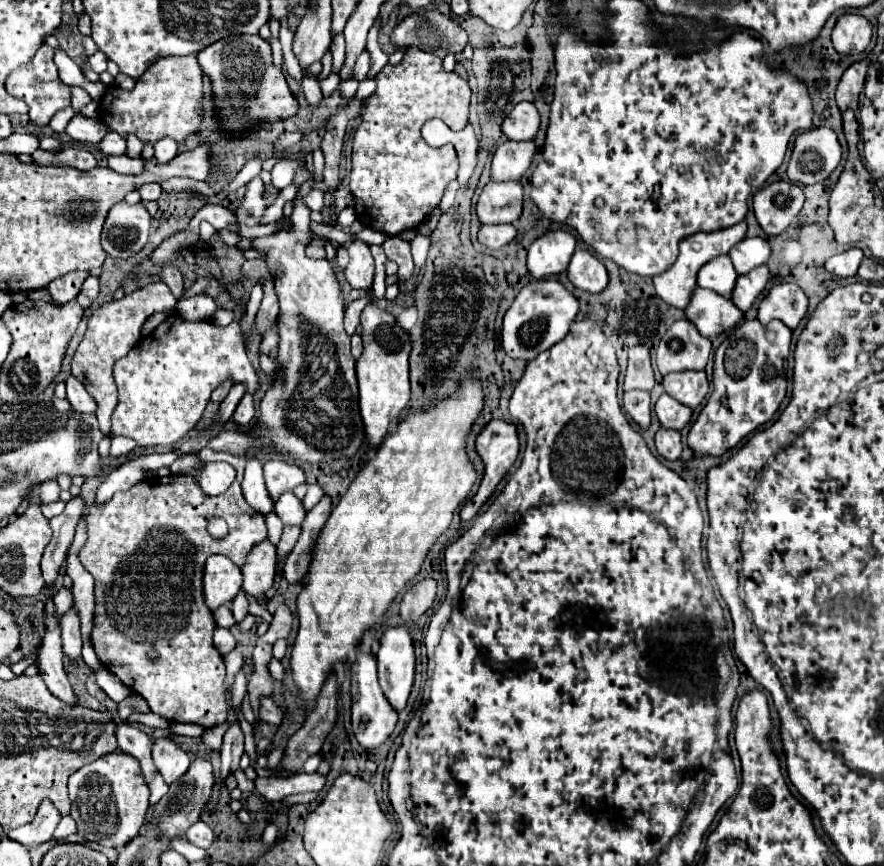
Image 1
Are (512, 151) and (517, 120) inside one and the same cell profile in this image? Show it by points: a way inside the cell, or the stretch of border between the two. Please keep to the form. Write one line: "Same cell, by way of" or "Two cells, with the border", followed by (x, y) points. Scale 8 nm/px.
Two cells, with the border (505, 139), (517, 142), (534, 140)

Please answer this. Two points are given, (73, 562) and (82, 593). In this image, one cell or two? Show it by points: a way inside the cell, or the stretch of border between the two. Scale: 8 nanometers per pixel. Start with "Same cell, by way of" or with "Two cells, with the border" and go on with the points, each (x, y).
Same cell, by way of (78, 578)

